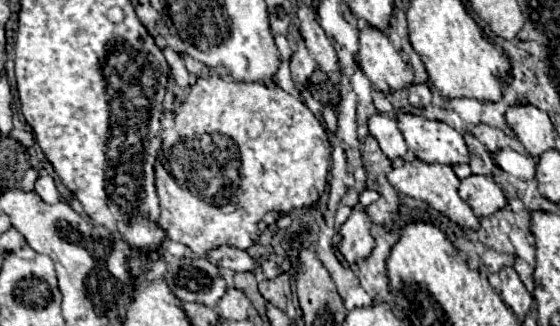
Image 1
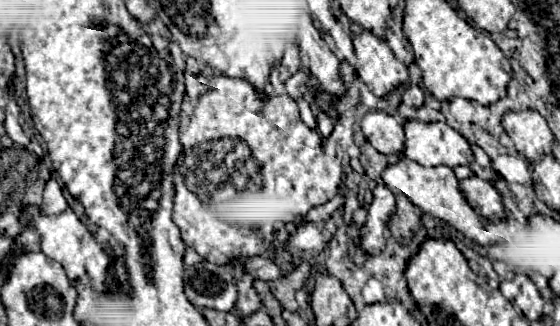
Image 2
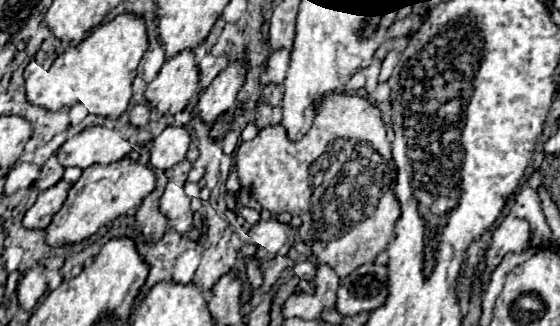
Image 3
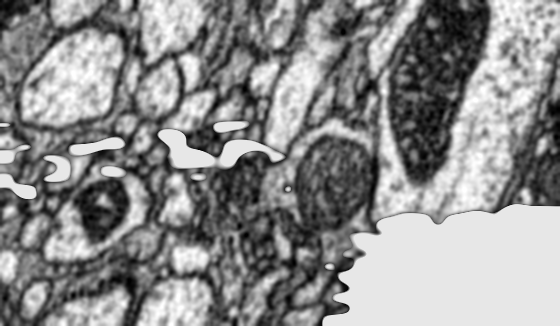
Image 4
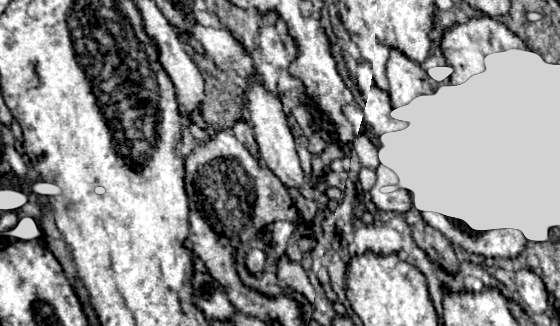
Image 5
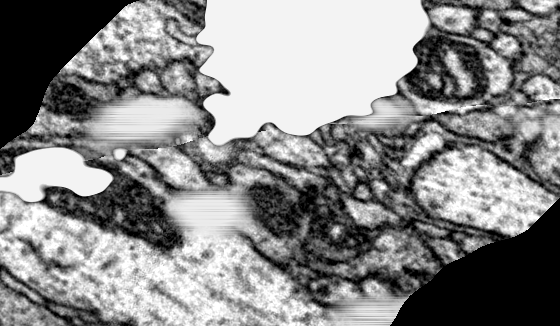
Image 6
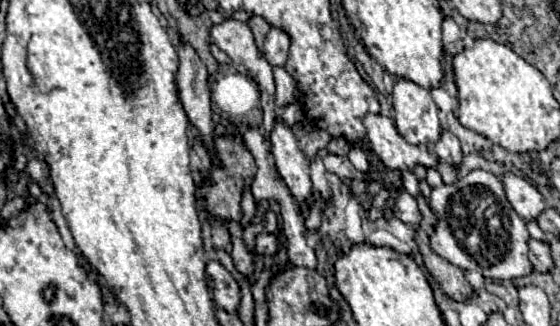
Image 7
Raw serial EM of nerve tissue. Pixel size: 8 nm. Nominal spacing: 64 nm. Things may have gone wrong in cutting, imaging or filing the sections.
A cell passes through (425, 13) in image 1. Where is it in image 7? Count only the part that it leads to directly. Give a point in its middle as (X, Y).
(500, 95)

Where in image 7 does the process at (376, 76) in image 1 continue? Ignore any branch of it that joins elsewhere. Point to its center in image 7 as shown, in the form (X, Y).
(416, 116)

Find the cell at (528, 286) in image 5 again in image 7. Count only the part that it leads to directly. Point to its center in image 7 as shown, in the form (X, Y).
(535, 305)

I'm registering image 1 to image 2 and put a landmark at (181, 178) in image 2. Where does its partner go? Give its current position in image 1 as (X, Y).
(171, 173)

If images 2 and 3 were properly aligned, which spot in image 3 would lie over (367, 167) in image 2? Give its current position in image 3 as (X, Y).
(190, 179)

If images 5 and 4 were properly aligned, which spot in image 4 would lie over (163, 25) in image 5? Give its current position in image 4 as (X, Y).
(393, 13)

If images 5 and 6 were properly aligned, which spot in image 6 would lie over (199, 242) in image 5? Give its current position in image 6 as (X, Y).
(284, 264)

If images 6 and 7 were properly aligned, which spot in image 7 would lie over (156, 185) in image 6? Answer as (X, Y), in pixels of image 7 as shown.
(165, 84)

